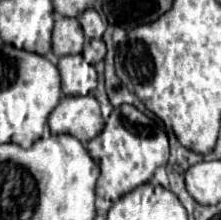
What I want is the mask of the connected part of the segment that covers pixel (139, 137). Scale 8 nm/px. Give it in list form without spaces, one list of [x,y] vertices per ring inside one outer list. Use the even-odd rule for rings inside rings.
[[[106,121],[104,131],[86,145],[90,157],[100,165],[96,195],[116,201],[142,183],[148,183],[158,165],[168,163],[168,137],[156,123],[112,123]]]

